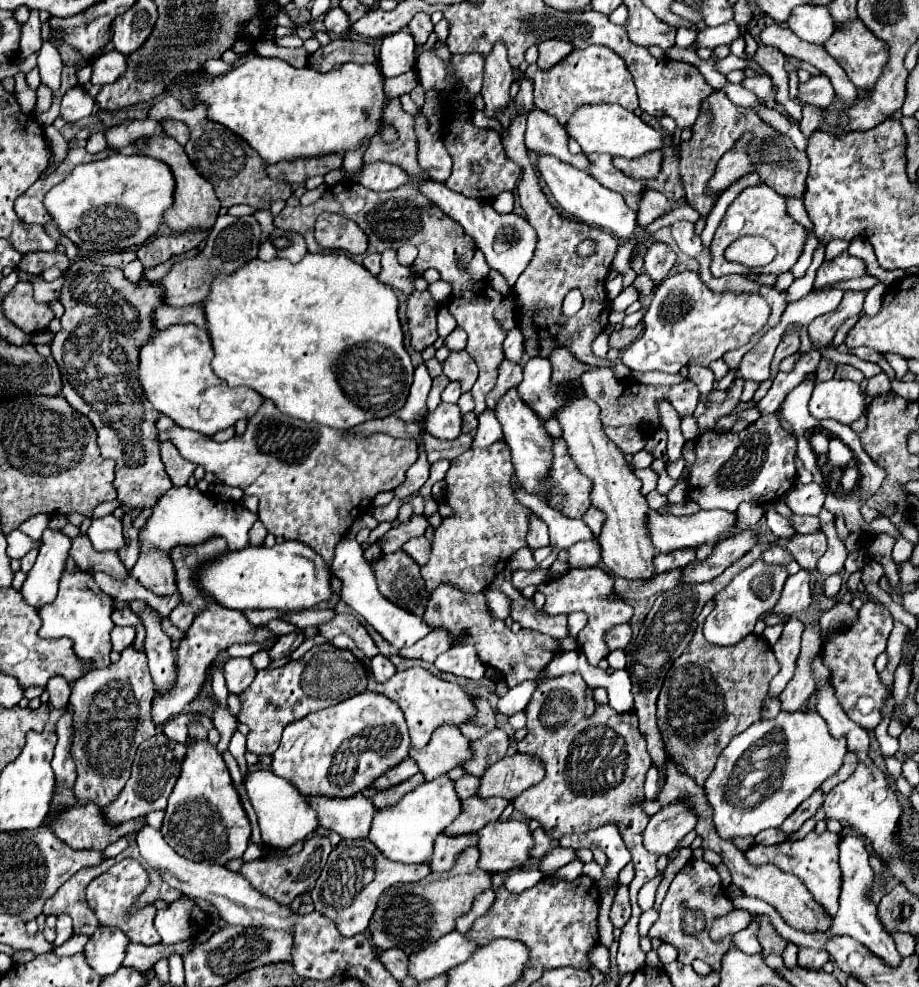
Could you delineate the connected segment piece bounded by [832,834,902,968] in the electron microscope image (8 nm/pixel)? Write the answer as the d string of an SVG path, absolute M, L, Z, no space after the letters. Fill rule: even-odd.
M846 834L840 840L840 870L842 870L842 892L840 892L840 910L836 912L834 924L832 924L832 932L840 932L858 940L860 944L864 944L874 956L882 958L884 964L888 966L900 966L902 956L896 950L894 938L888 936L888 932L884 932L884 928L880 928L880 920L876 920L876 906L870 902L870 886L874 880L874 872L868 864L868 850L862 842L860 836L854 834Z

